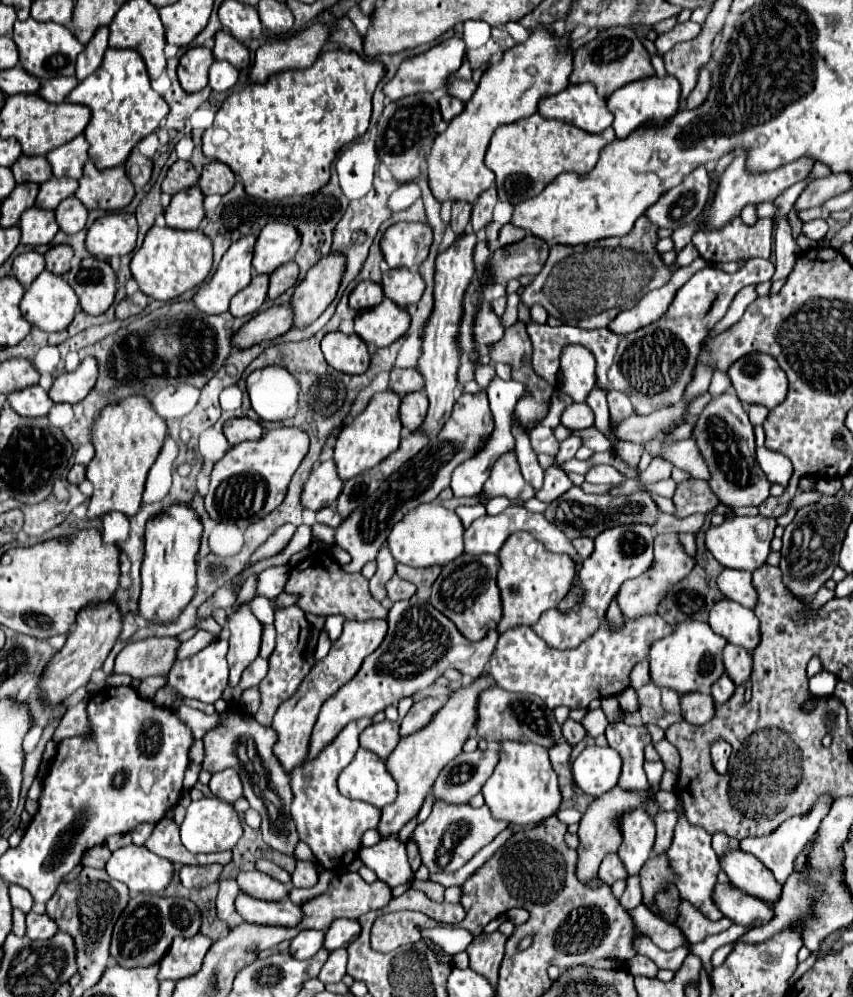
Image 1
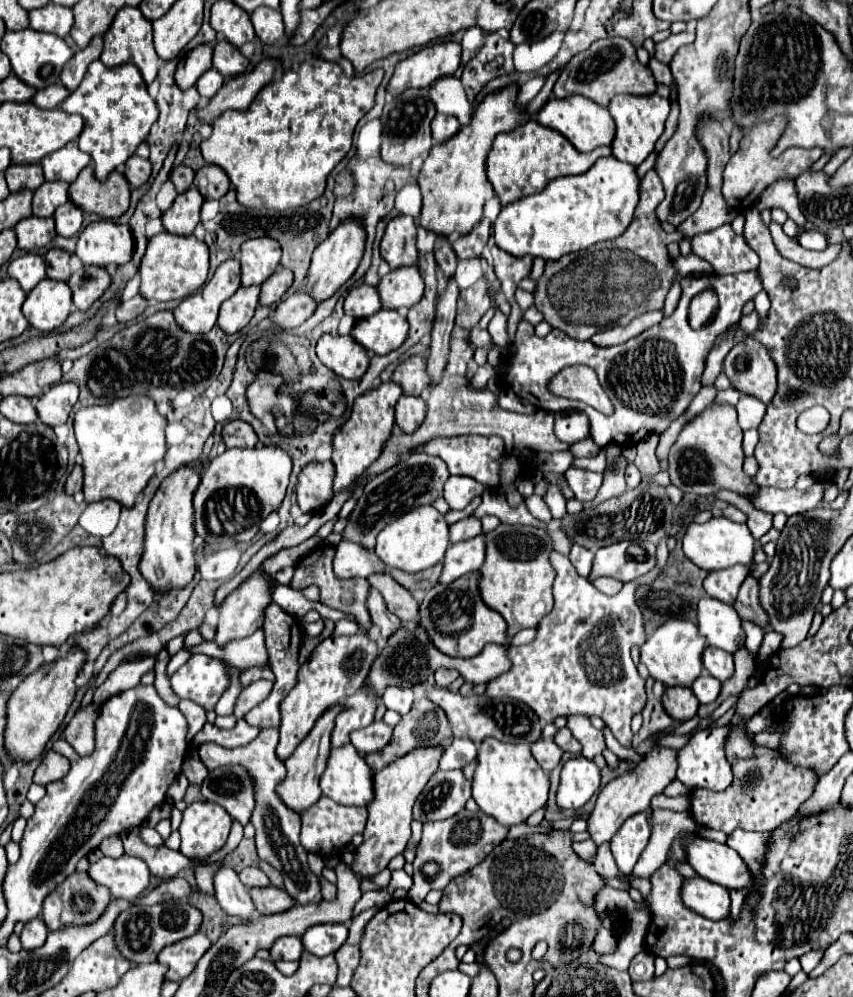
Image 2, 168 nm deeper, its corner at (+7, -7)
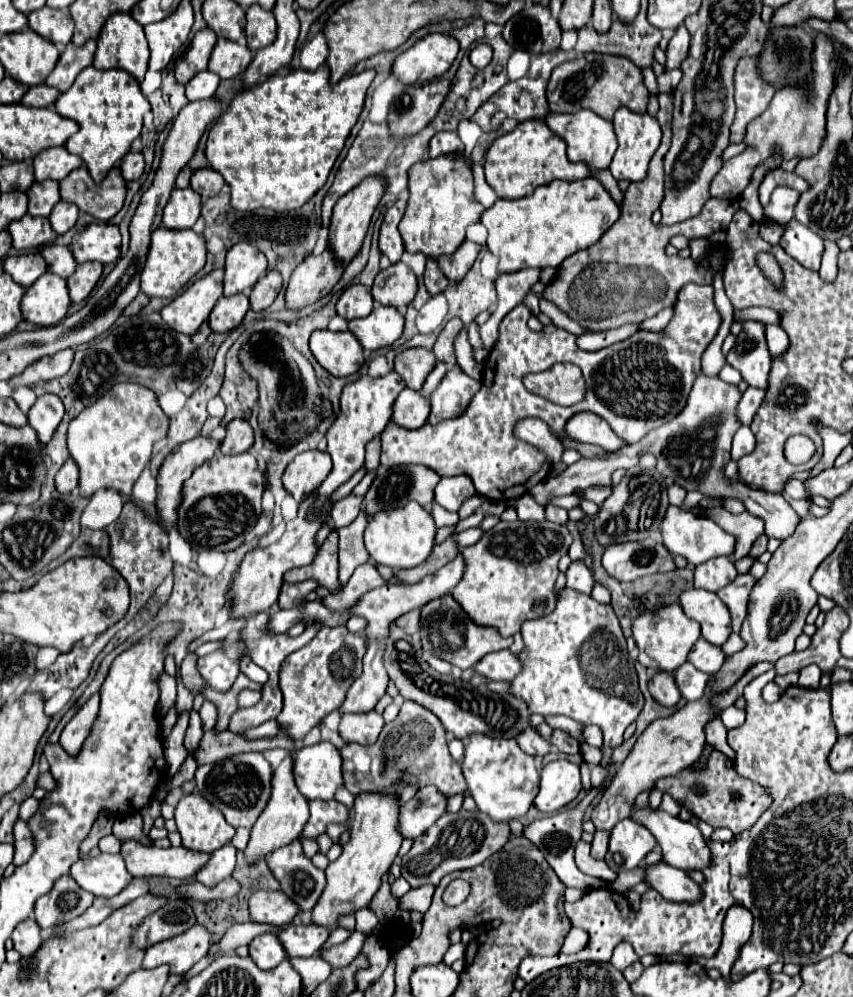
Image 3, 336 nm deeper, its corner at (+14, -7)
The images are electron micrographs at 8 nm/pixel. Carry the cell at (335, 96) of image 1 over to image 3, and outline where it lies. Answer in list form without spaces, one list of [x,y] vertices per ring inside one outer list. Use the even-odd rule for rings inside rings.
[[[321,65],[317,71],[297,69],[287,77],[273,75],[265,83],[235,95],[229,109],[209,129],[205,149],[211,167],[231,185],[231,207],[239,211],[253,211],[259,207],[291,211],[307,203],[325,185],[347,135],[357,123],[373,77],[375,71],[367,69],[363,73],[343,77],[337,85],[329,85],[329,67]]]

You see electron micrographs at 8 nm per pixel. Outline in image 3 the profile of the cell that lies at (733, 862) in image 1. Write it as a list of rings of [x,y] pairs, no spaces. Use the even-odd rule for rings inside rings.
[[[633,805],[631,819],[635,823],[647,827],[653,833],[653,837],[659,843],[659,847],[663,849],[663,861],[665,863],[669,863],[669,865],[673,865],[677,869],[683,869],[683,871],[691,871],[691,869],[701,871],[701,869],[705,869],[705,865],[709,865],[709,861],[711,861],[709,847],[707,847],[701,831],[695,825],[691,825],[689,821],[681,821],[679,817],[671,817],[669,813],[659,811],[659,809],[653,809],[649,805],[643,807],[643,809],[637,807],[637,805]]]

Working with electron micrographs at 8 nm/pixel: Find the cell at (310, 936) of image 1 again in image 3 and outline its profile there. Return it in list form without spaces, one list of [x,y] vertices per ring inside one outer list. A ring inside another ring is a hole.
[[[263,933],[249,943],[249,957],[255,961],[257,967],[267,971],[277,967],[285,959],[285,949],[281,949],[277,935]]]

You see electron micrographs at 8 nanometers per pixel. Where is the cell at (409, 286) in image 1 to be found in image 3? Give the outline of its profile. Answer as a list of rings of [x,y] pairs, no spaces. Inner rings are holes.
[[[403,261],[393,263],[385,271],[381,271],[371,287],[371,295],[375,301],[397,309],[407,307],[413,301],[415,293],[417,293],[417,277]]]

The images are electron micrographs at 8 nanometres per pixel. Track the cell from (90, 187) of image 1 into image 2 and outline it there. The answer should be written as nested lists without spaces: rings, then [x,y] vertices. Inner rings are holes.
[[[90,165],[70,185],[68,193],[76,207],[106,219],[120,217],[130,205],[130,185],[126,177],[118,171],[112,171],[106,181],[98,181]]]

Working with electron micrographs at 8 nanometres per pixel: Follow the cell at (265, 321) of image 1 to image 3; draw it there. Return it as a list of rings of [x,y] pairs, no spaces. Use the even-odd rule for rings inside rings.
[[[331,249],[321,255],[307,255],[293,271],[285,301],[289,309],[303,309],[321,297],[325,297],[341,279],[345,265],[337,265],[337,257]]]

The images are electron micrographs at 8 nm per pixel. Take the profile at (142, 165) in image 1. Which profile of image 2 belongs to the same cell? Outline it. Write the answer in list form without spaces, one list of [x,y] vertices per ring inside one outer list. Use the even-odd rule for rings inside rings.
[[[132,155],[128,161],[126,161],[126,171],[124,171],[124,177],[128,179],[128,183],[132,187],[140,187],[148,181],[150,177],[150,171],[152,171],[152,165],[148,159],[140,159],[138,155]]]

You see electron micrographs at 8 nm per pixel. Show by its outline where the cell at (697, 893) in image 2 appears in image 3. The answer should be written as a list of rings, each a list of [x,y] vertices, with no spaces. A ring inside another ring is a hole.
[[[665,861],[655,865],[645,865],[643,881],[669,901],[691,903],[691,901],[697,901],[697,897],[701,897],[699,885],[685,871],[675,869]]]

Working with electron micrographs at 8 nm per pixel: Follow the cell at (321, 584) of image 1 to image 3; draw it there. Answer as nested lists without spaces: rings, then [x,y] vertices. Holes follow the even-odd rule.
[[[331,531],[325,543],[321,545],[315,561],[307,567],[297,567],[285,573],[287,583],[299,583],[305,579],[315,579],[319,585],[327,587],[331,593],[339,591],[339,581],[337,581],[337,531]]]

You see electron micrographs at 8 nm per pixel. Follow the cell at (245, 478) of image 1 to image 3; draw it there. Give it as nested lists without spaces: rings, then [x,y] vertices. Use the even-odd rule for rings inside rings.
[[[251,453],[221,455],[205,461],[183,483],[183,497],[177,509],[177,531],[193,549],[233,551],[245,535],[255,527],[261,515],[261,493],[265,473],[259,471],[257,459]]]

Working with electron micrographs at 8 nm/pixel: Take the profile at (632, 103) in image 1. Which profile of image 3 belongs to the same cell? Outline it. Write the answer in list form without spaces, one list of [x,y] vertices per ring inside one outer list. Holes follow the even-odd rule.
[[[619,109],[613,117],[613,127],[615,127],[615,135],[617,135],[617,151],[615,151],[615,157],[613,157],[613,163],[611,163],[611,175],[617,179],[617,181],[631,181],[631,183],[639,183],[647,177],[647,165],[653,157],[653,153],[657,151],[659,147],[659,141],[661,141],[661,127],[657,123],[655,117],[651,115],[635,115],[635,113],[629,113],[629,109]]]

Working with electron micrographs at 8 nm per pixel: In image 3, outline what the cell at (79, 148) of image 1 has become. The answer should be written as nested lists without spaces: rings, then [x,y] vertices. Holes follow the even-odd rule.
[[[65,147],[61,149],[45,149],[45,153],[39,153],[33,159],[35,165],[35,181],[45,179],[65,179],[73,169],[81,165],[81,157],[69,153]]]

